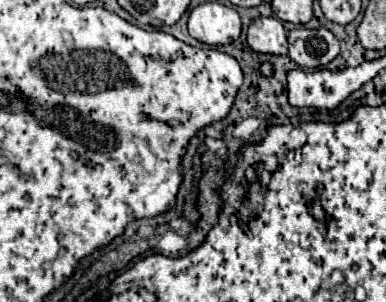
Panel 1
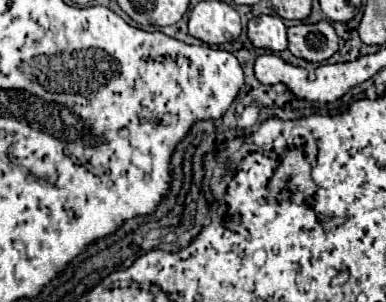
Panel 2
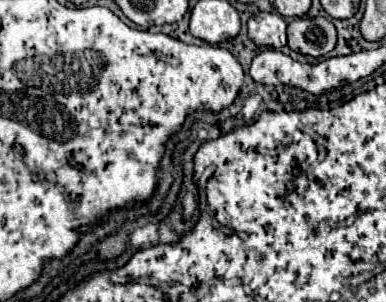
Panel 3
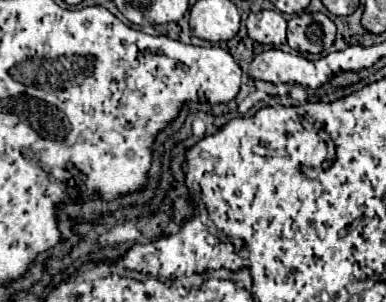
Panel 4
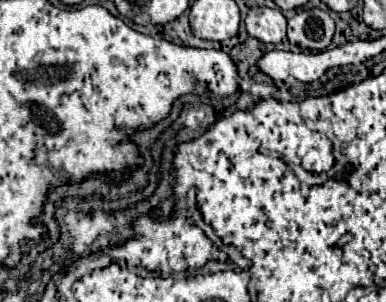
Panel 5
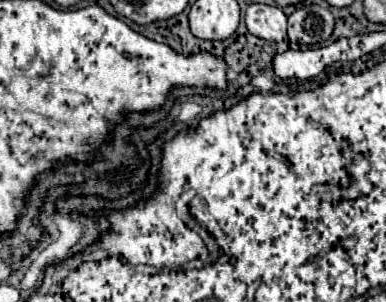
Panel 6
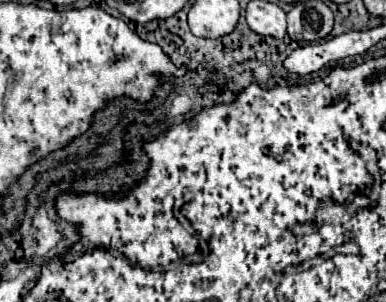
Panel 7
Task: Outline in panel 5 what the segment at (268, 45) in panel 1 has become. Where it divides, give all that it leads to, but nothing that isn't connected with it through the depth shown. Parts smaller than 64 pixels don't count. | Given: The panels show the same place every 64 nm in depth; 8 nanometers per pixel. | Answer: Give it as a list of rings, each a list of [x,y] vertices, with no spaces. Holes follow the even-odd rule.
[[[250,8],[244,22],[248,34],[260,42],[280,44],[286,38],[286,18],[278,8]]]

